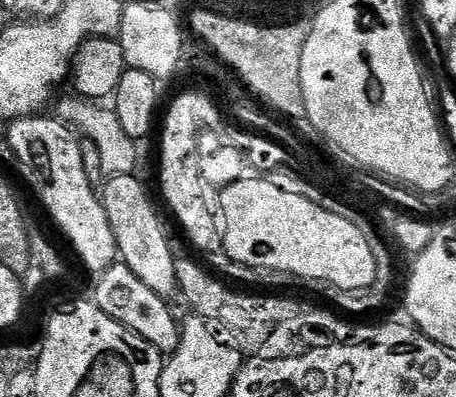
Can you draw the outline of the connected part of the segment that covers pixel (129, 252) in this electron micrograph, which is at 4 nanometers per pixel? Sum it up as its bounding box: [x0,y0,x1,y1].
[99,174,178,298]

